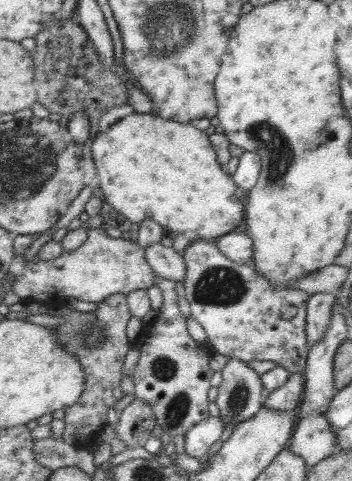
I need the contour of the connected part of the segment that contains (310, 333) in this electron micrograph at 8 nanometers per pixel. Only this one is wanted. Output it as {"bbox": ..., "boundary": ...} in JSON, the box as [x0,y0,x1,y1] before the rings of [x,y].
{"bbox":[305,293,336,348],"boundary":[[[318,293],[310,295],[307,302],[307,316],[305,319],[306,337],[308,348],[324,335],[330,323],[332,307],[334,306],[336,293]]]}

